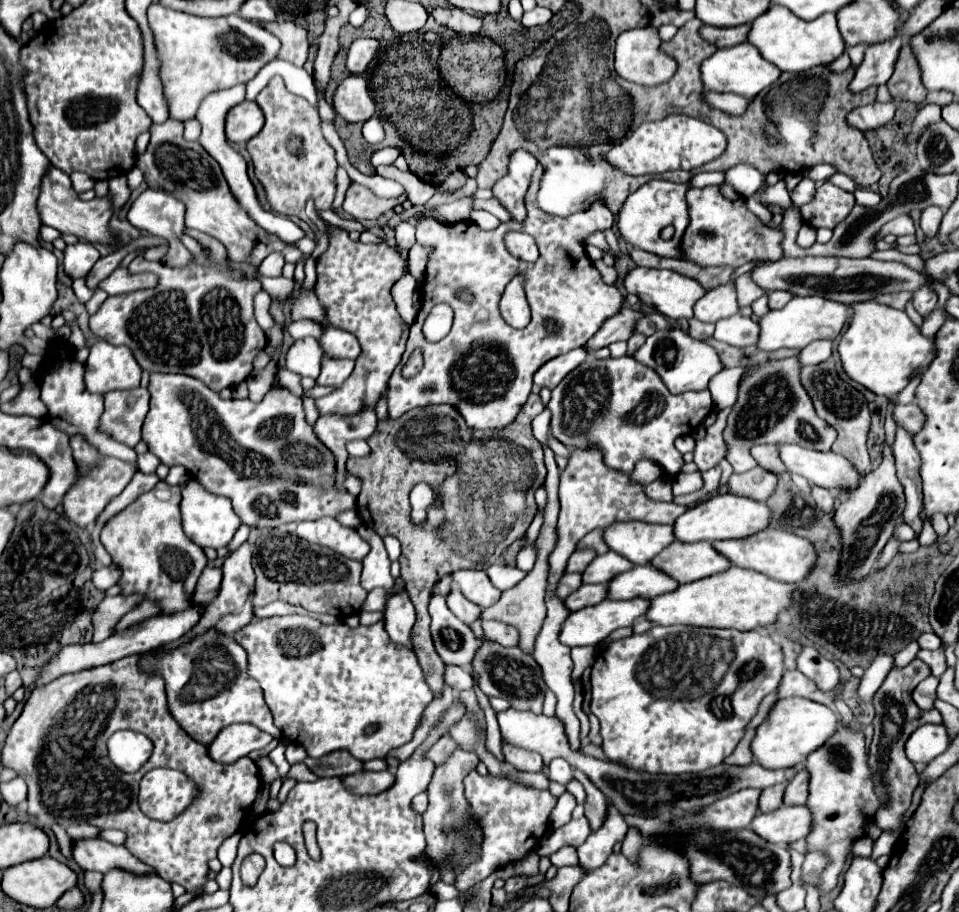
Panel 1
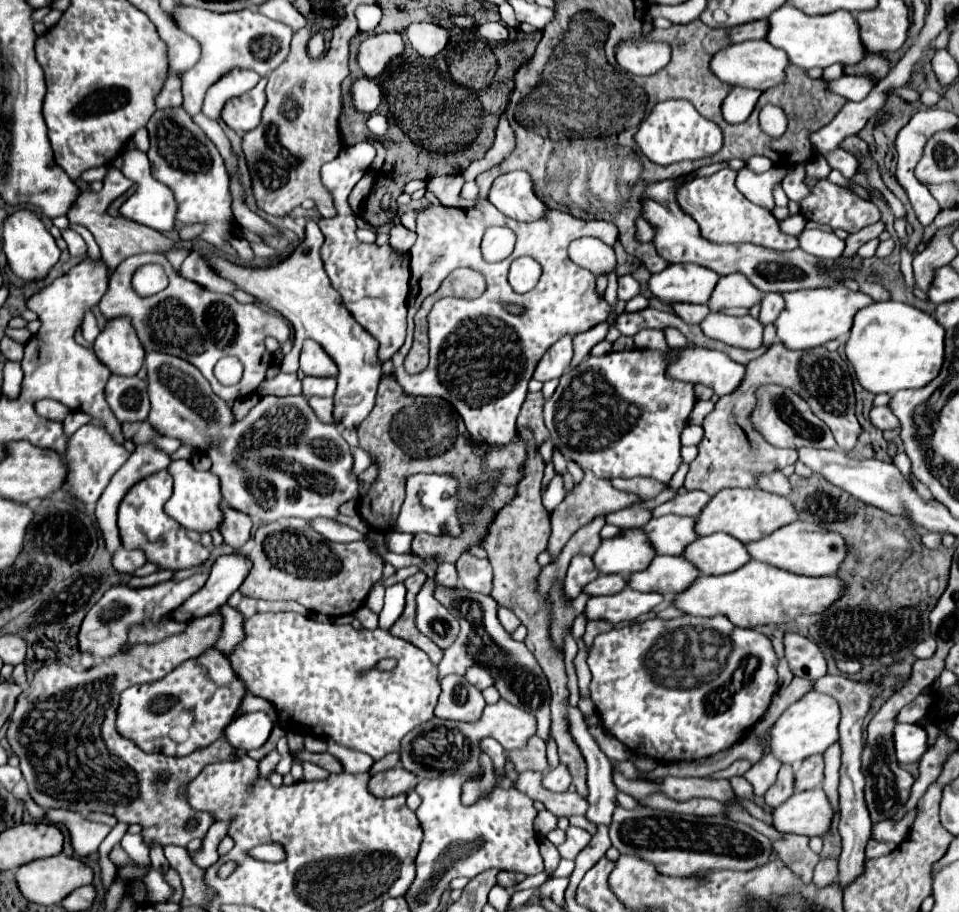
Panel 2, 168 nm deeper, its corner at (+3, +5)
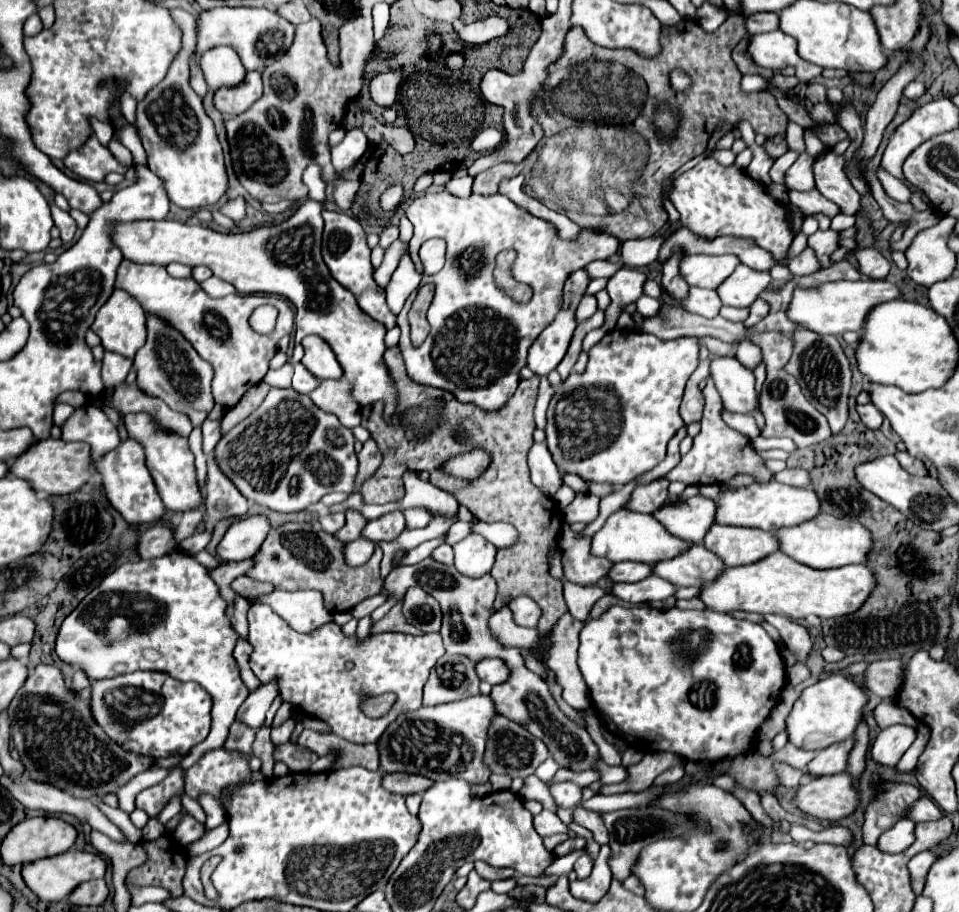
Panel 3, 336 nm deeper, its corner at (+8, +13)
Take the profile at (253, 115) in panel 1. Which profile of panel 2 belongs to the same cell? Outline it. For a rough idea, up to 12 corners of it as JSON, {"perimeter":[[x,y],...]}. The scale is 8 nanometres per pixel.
{"perimeter":[[261,79],[255,89],[229,99],[221,119],[237,133],[255,129],[267,101]]}

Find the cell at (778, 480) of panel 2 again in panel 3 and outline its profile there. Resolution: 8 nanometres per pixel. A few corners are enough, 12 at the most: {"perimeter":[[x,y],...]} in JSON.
{"perimeter":[[784,469],[776,473],[778,483],[810,487],[804,469]]}

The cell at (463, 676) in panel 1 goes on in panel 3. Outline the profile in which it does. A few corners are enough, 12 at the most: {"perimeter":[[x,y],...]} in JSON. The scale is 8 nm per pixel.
{"perimeter":[[500,659],[476,663],[480,681],[498,685],[508,679],[508,667]]}

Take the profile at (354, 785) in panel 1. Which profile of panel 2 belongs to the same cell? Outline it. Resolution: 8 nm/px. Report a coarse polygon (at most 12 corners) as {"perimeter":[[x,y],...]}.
{"perimeter":[[397,767],[373,775],[377,797],[409,793],[419,779]]}

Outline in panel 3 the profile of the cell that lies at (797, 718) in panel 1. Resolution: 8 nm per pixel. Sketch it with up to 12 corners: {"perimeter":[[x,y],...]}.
{"perimeter":[[842,675],[806,687],[788,741],[820,751],[850,739],[866,693]]}

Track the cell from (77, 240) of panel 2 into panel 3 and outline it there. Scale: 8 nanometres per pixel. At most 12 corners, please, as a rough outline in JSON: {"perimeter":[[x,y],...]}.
{"perimeter":[[52,205],[54,225],[62,241],[70,243],[76,235],[76,221],[66,211]]}

